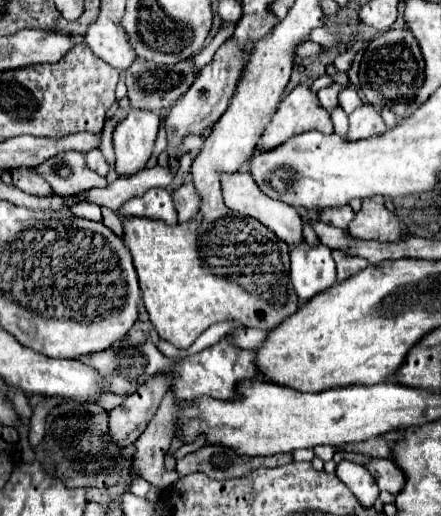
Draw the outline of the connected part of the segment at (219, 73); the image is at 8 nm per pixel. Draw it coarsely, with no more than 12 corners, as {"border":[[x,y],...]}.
{"border":[[226,40],[166,116],[170,156],[228,108],[252,44]]}

